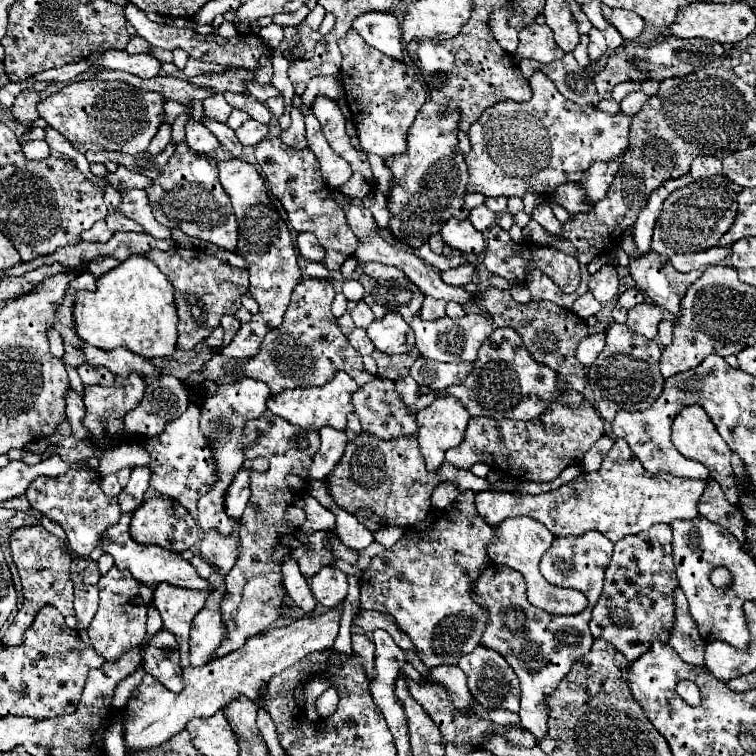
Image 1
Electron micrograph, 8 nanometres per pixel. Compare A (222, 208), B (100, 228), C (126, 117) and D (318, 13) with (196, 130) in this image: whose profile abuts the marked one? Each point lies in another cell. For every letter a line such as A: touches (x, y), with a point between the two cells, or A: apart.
A: touches (193, 150)
B: apart
C: apart
D: apart

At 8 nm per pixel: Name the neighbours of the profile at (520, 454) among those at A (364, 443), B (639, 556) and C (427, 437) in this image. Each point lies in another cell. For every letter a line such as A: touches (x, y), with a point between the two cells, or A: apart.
A: touches (455, 466)
B: apart
C: touches (460, 441)

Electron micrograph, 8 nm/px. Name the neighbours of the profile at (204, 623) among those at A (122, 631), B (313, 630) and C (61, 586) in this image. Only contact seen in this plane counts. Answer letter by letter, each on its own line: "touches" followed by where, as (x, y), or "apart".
A: apart
B: touches (200, 665)
C: apart

